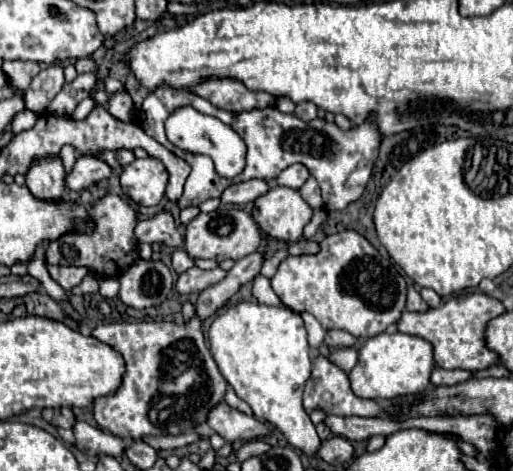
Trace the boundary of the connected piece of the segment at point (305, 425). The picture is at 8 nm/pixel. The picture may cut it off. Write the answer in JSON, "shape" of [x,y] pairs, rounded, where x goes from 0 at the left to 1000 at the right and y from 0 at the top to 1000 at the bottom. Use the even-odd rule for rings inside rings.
{"shape":[[[468,641],[460,650],[448,650],[429,671],[421,671],[421,679],[413,684],[405,701],[405,722],[409,722],[409,747],[433,798],[456,824],[464,845],[472,845],[491,866],[495,883],[538,904],[573,951],[585,951],[593,964],[616,964],[624,947],[624,930],[616,921],[616,909],[600,875],[589,862],[593,811],[596,803],[604,803],[604,781],[608,781],[596,696],[593,696],[589,675],[554,650],[515,650],[515,645],[495,645],[495,641]]]}

